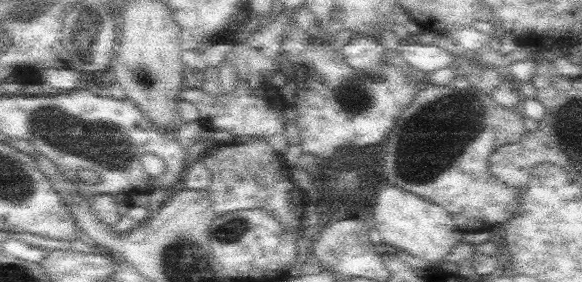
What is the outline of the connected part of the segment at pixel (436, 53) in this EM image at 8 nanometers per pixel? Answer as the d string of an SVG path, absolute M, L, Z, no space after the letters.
M386 41L386 47L398 49L404 61L408 61L409 65L416 67L418 71L432 74L438 69L454 67L454 55L444 47L438 47L435 44L400 45L400 43L402 41Z

